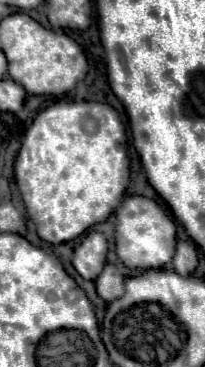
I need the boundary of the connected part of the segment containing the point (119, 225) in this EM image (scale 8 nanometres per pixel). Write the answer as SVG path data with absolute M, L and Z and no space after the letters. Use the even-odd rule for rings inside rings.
M140 195L126 197L116 211L116 253L118 259L130 269L162 269L174 257L176 227L162 207Z

